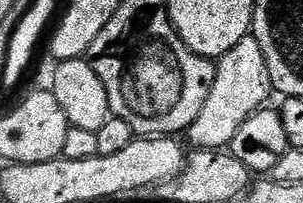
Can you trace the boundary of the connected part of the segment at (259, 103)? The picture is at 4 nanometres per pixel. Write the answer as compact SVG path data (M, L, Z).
M254 36L238 39L238 43L215 62L215 67L214 87L210 87L210 95L202 111L198 111L198 119L194 119L186 131L187 144L192 144L193 150L227 150L234 135L238 135L242 123L246 123L250 115L265 108L269 104L268 96L274 93L270 71L266 67L266 55L262 55L262 47L258 47L258 39Z

